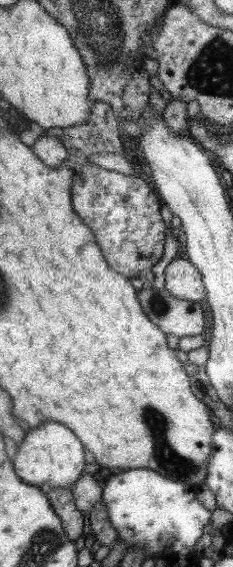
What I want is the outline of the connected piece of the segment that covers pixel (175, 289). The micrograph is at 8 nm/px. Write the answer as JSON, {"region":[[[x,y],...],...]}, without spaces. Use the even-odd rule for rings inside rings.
{"region":[[[176,257],[165,269],[165,288],[181,300],[204,302],[208,297],[201,272],[184,257]]]}

